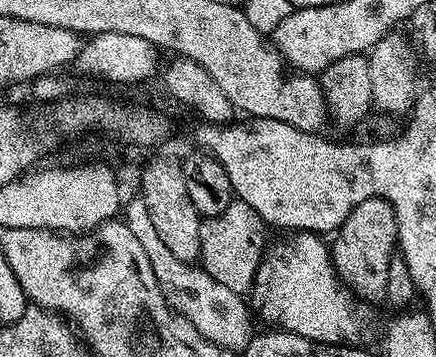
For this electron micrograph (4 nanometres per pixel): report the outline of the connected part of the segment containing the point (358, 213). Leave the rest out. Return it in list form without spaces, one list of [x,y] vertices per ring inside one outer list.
[[[366,197],[351,209],[354,210],[343,219],[334,241],[329,242],[330,258],[342,284],[355,298],[366,303],[381,302],[388,287],[388,267],[396,256],[398,243],[394,208],[383,197]]]

